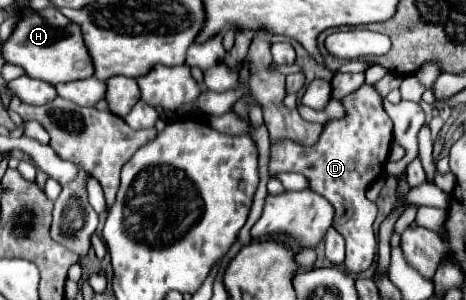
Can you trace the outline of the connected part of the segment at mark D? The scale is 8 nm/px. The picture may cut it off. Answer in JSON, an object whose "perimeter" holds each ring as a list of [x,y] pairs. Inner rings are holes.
{"perimeter":[[[362,84],[358,90],[352,94],[344,96],[340,100],[344,104],[346,116],[340,120],[328,120],[322,126],[322,134],[318,142],[313,146],[300,146],[292,140],[278,140],[270,144],[270,162],[268,162],[268,172],[270,176],[278,176],[282,172],[300,172],[308,178],[310,190],[318,192],[324,196],[336,210],[334,216],[334,228],[344,236],[346,240],[346,260],[344,266],[352,274],[360,274],[366,270],[376,254],[376,236],[374,236],[374,220],[376,220],[376,204],[366,198],[366,190],[379,176],[382,176],[384,164],[388,162],[388,152],[390,152],[390,142],[392,142],[392,120],[388,118],[384,106],[382,106],[382,96],[370,86]]]}

